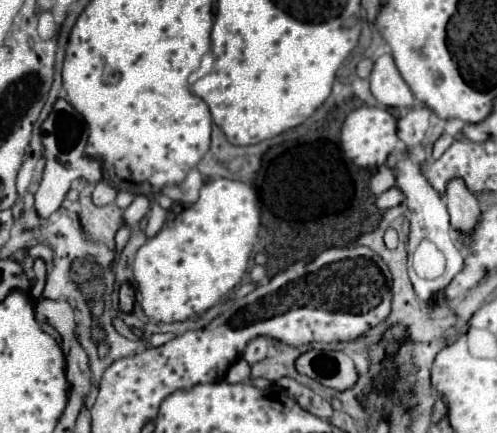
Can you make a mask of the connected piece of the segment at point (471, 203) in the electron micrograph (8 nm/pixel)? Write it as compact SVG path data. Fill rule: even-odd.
M451 179L447 183L445 199L447 199L449 217L451 217L451 227L457 231L469 233L481 215L477 197L467 189L463 179Z

